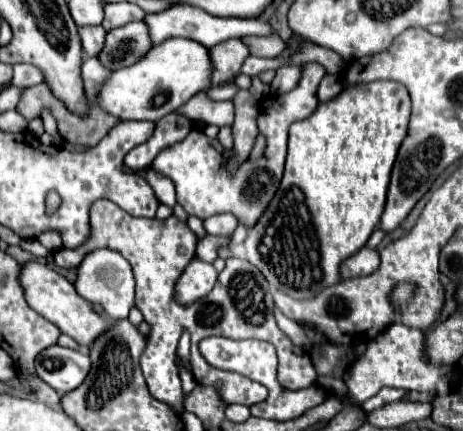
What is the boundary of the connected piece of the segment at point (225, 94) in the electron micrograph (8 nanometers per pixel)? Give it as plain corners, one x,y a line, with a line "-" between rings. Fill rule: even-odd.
231,83
231,85
227,85
227,87
219,87
219,89
211,89
211,93
205,93
209,99
213,99
213,101
226,101
232,100
235,97
235,93
237,93
239,89
237,89
237,85
235,83

